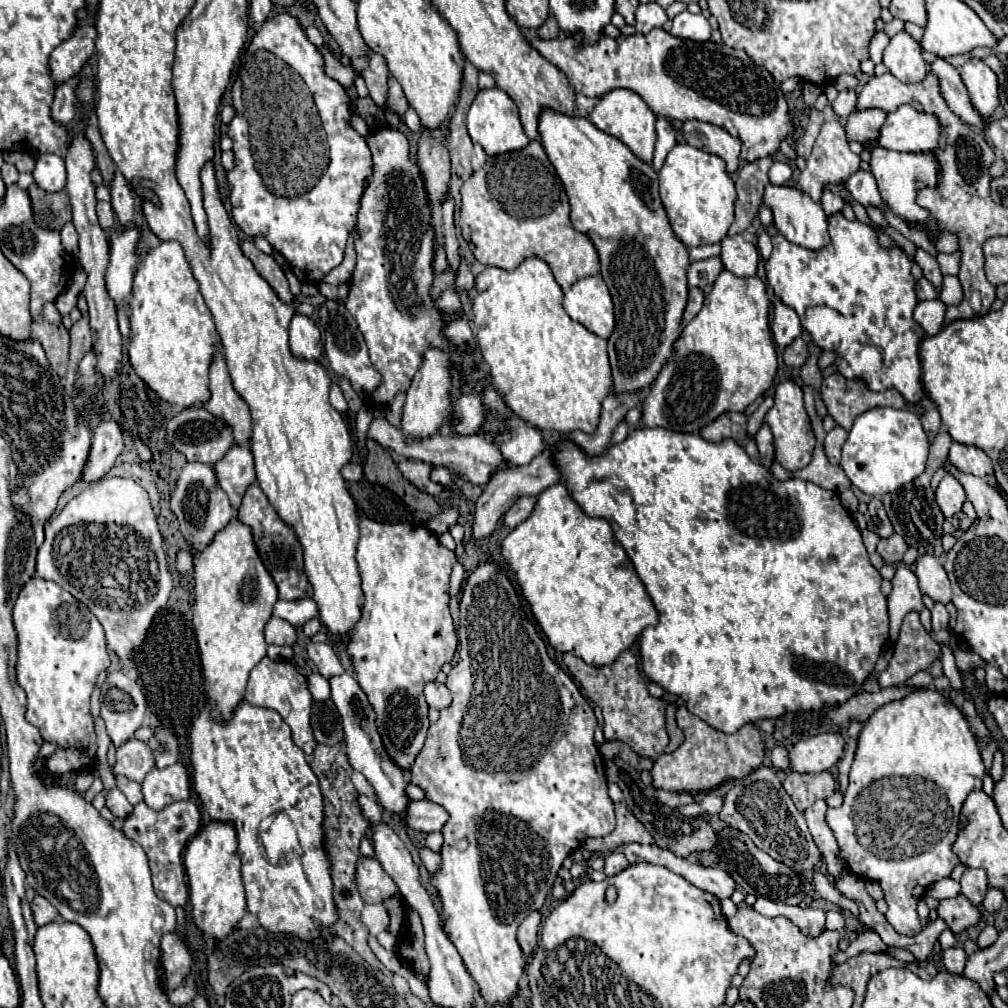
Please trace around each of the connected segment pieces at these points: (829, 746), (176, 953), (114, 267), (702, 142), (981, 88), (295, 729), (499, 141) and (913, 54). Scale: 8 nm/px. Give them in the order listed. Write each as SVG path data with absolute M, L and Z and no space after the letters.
M825 732L801 740L789 752L791 768L797 772L823 772L833 768L845 750L845 738L835 732Z
M165 932L161 938L161 964L165 970L165 988L173 992L193 966L193 956L185 940L175 932Z
M135 228L117 230L111 234L111 260L105 274L107 292L113 298L115 306L121 306L125 298L131 296L133 284L133 266L137 266L139 256L135 254L139 232Z
M689 120L683 124L681 128L683 138L687 144L709 152L709 154L717 154L727 162L727 172L735 172L739 168L739 150L741 144L737 138L733 138L727 130L707 124L707 122L699 122L699 120Z
M971 58L961 66L961 78L975 108L983 116L989 116L999 104L995 72L981 58Z
M263 658L251 670L247 692L245 692L245 700L251 706L261 706L261 708L269 708L269 710L279 712L281 718L283 718L283 722L293 732L293 742L305 754L311 754L315 750L317 742L315 742L313 730L311 730L311 704L313 704L313 698L311 698L309 688L307 688L307 678L303 674L299 674L297 668L289 660Z
M487 88L479 90L475 96L469 112L467 112L467 132L475 144L481 144L483 150L491 156L521 150L529 144L529 138L523 132L523 126L519 122L519 110L515 102L499 88Z
M905 30L891 38L883 54L883 64L901 82L919 82L925 76L925 60L919 42Z

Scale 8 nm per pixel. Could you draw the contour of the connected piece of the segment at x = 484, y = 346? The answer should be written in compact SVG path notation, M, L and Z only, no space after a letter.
M527 258L511 272L491 266L475 278L475 288L481 290L473 300L477 346L485 358L485 364L489 366L493 386L505 404L519 418L539 430L595 432L601 402L611 392L607 340L599 338L567 316L561 306L563 290L555 282L549 266L539 258Z

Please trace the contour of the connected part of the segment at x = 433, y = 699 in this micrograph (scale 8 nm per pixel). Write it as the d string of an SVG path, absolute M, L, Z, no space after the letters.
M429 682L425 686L425 698L427 698L427 704L437 710L443 710L451 704L451 692L447 690L445 684L439 684L439 682Z

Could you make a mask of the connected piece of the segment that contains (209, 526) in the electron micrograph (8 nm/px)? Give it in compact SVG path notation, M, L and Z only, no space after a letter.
M187 462L181 468L177 482L169 494L169 508L177 520L183 540L195 548L207 548L213 542L215 534L235 518L235 508L231 508L227 494L219 488L219 484L215 484L211 466L199 462Z

